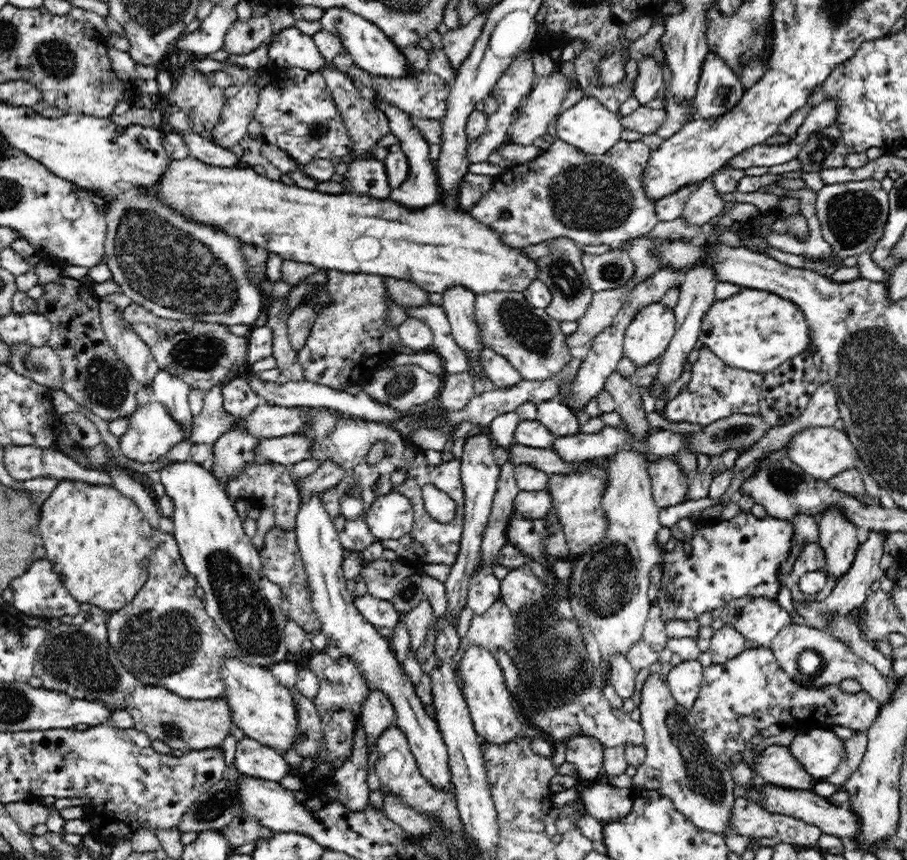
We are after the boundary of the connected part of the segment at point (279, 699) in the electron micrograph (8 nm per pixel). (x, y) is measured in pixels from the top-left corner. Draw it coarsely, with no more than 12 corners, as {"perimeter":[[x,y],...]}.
{"perimeter":[[222,660],[234,727],[277,752],[299,732],[294,690]]}

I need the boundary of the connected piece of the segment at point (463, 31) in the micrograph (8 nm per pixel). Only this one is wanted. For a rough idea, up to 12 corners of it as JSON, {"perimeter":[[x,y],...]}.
{"perimeter":[[488,14],[442,36],[456,72],[474,48]]}

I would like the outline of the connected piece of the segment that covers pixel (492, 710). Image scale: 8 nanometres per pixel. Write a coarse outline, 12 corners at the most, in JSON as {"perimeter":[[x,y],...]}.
{"perimeter":[[466,648],[458,667],[480,742],[533,737],[496,657]]}

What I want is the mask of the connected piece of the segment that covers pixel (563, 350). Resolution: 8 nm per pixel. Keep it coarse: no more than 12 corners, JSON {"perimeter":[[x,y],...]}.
{"perimeter":[[520,292],[476,294],[485,348],[524,380],[572,360],[567,335]]}

